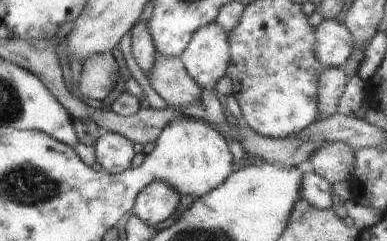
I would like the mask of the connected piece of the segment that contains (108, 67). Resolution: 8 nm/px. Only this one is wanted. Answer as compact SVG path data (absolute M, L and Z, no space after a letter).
M111 52L94 54L82 61L82 74L78 80L78 88L82 98L104 101L116 87L119 79L119 66Z

